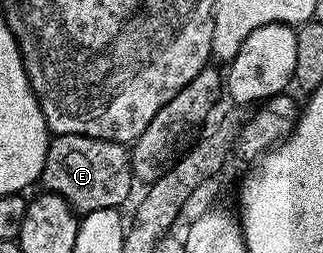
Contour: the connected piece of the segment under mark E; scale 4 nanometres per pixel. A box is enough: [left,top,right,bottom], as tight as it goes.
[42,134,132,214]

